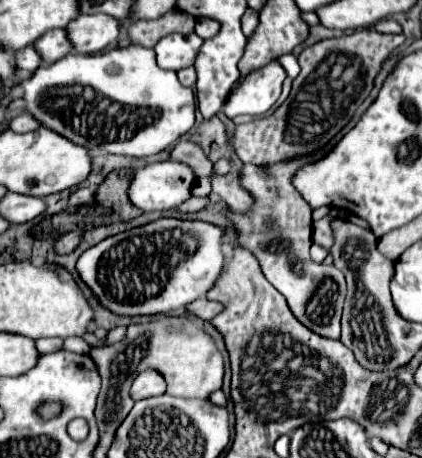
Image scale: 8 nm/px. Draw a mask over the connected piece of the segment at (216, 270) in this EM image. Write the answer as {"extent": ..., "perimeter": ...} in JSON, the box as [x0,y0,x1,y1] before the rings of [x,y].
{"extent":[77,217,225,315],"perimeter":[[[163,217],[153,223],[135,227],[131,231],[123,231],[113,237],[107,237],[101,243],[89,247],[79,257],[77,271],[81,279],[99,297],[99,301],[117,315],[167,313],[173,309],[181,309],[199,297],[205,297],[211,285],[215,285],[215,281],[219,279],[225,267],[225,255],[221,251],[223,237],[225,237],[225,227],[205,223],[205,221]]]}

